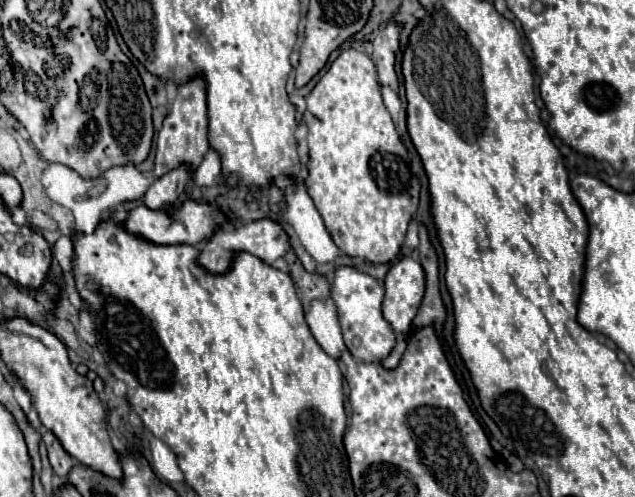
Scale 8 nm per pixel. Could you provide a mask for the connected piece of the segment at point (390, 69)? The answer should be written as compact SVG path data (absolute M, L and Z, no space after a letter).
M388 23L384 29L380 29L372 41L374 53L372 59L376 61L378 67L378 81L380 85L390 87L392 91L398 93L398 75L396 75L396 53L400 49L400 33L402 33L402 23Z

